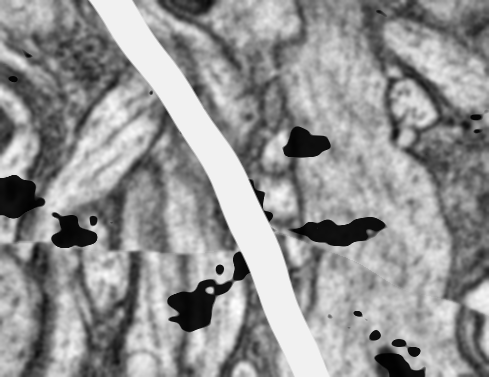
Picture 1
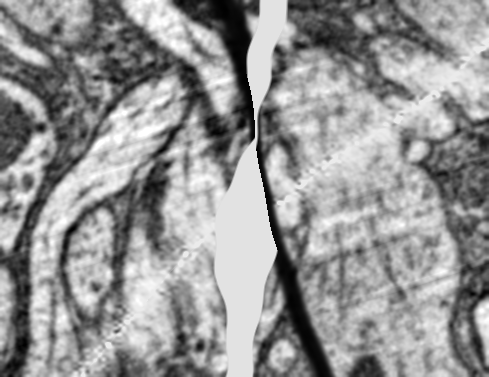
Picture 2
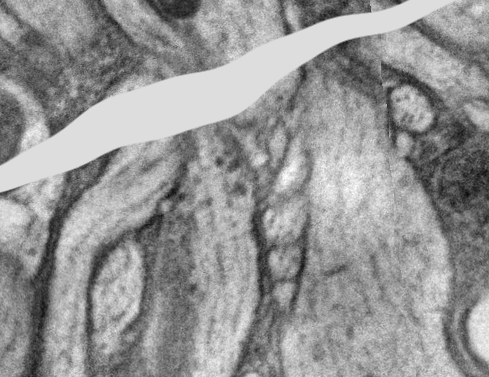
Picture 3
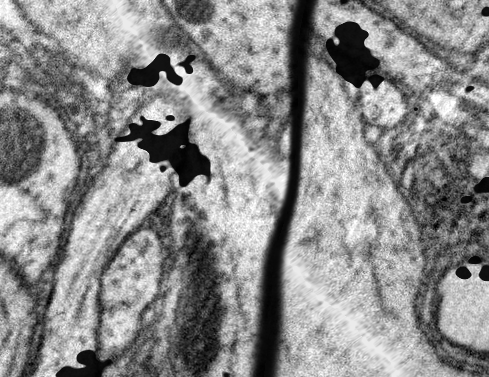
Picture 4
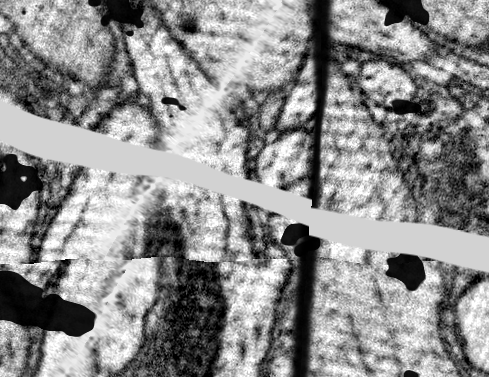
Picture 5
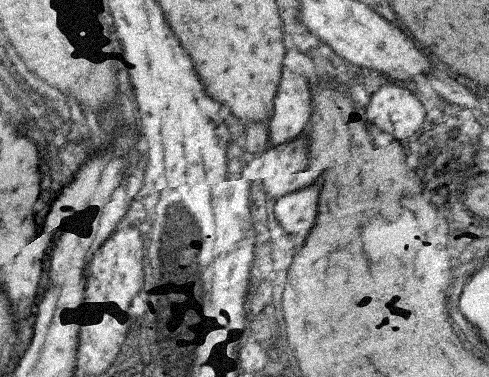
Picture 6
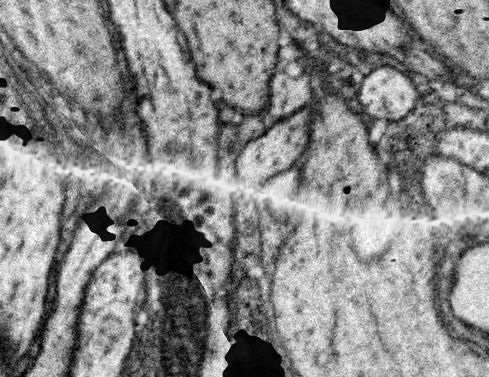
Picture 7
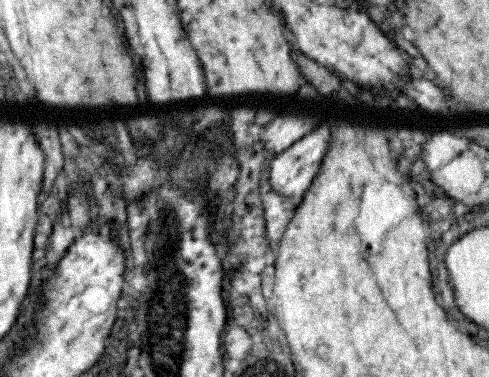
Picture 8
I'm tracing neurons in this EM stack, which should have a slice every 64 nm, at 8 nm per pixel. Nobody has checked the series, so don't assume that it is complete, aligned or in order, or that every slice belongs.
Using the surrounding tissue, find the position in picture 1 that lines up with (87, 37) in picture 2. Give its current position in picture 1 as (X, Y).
(61, 44)

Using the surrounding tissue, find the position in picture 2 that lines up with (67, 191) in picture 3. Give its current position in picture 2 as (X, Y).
(53, 172)

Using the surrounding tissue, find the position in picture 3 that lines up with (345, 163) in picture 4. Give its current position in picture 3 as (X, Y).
(375, 191)

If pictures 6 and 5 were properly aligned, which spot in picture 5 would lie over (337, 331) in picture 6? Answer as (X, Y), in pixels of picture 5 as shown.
(320, 339)

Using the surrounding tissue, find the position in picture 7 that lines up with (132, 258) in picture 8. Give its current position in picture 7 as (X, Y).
(149, 282)

